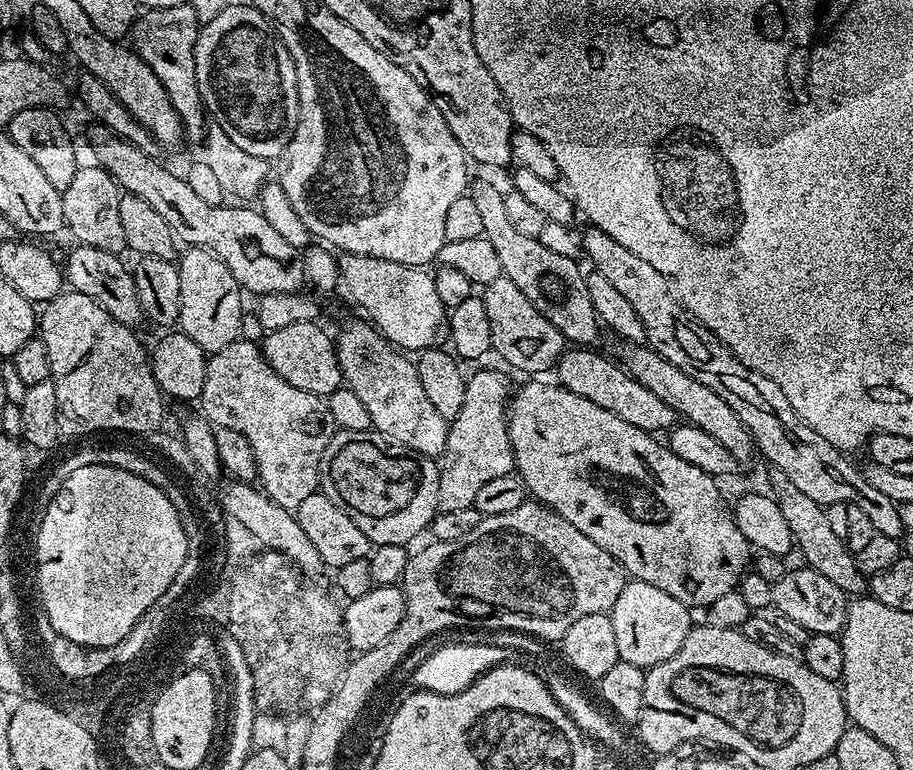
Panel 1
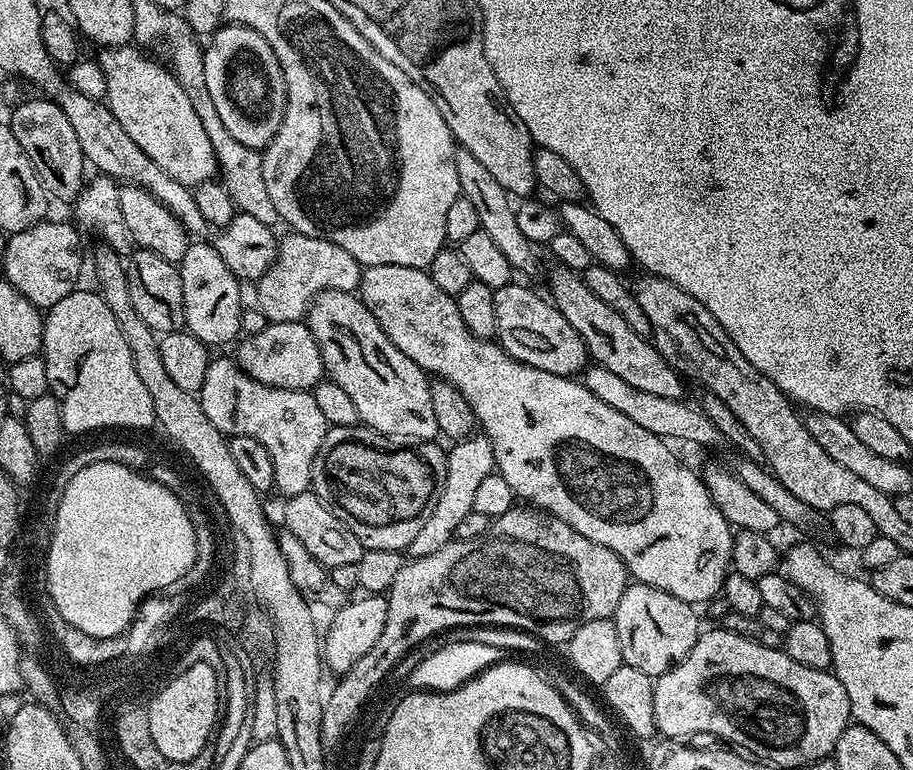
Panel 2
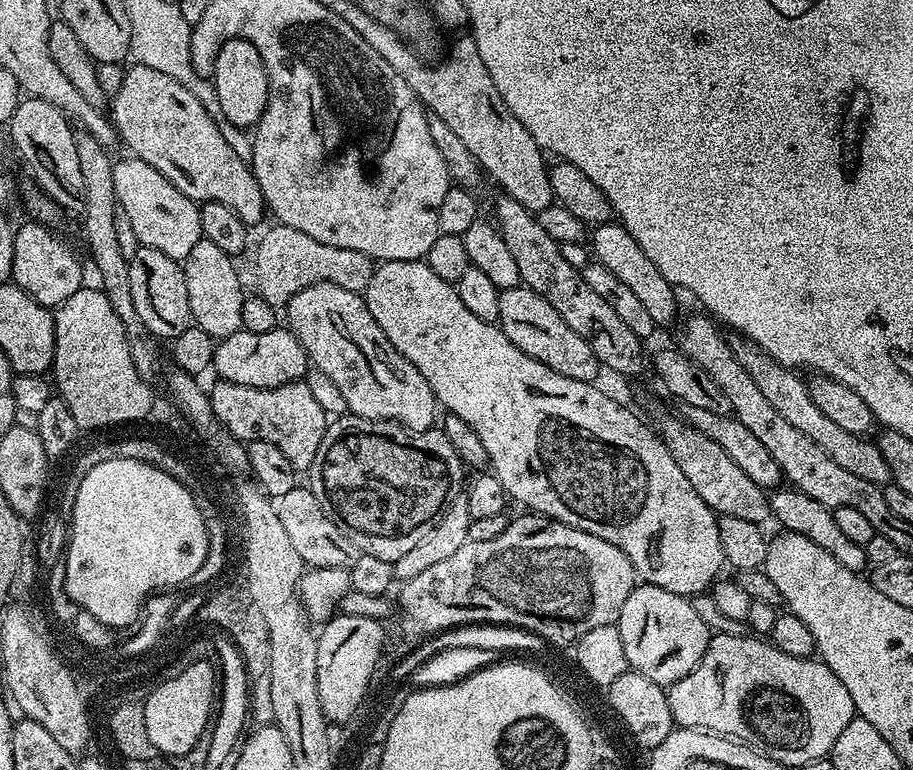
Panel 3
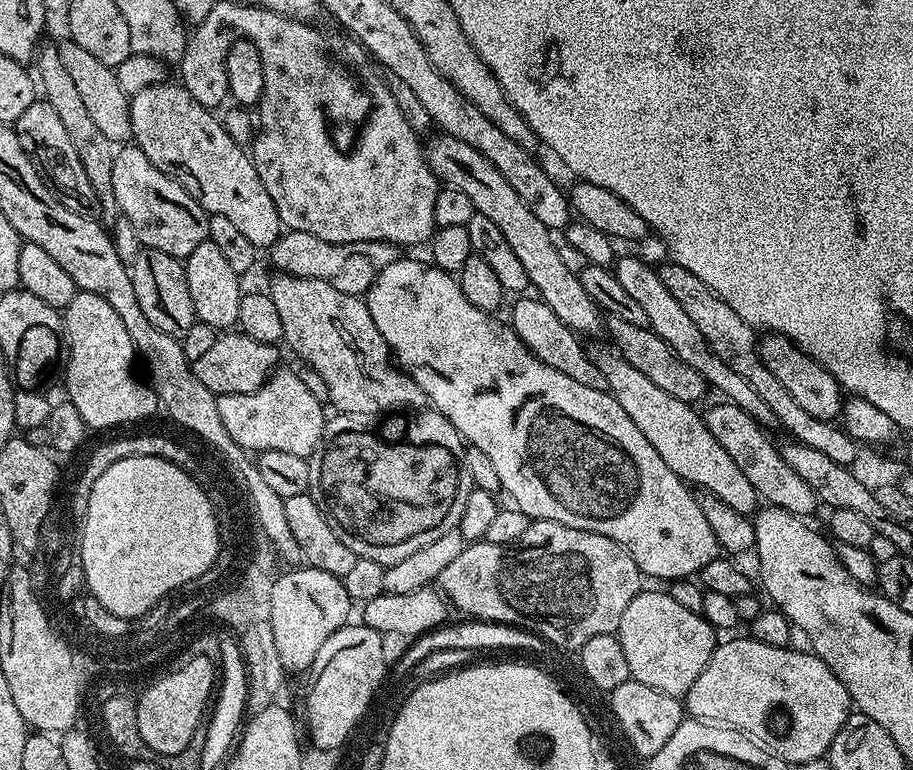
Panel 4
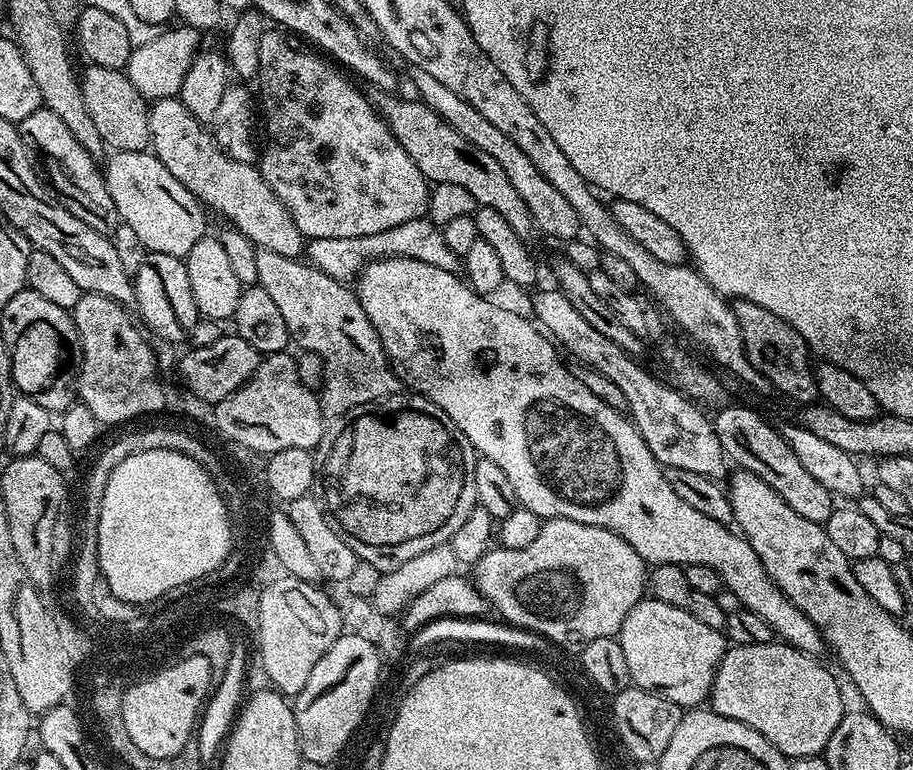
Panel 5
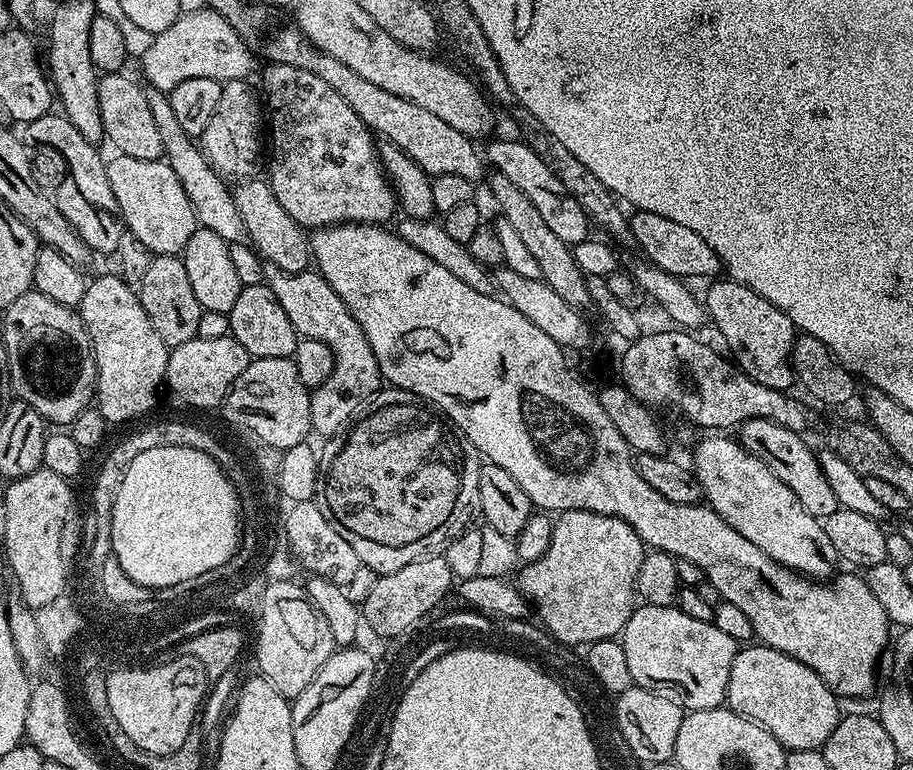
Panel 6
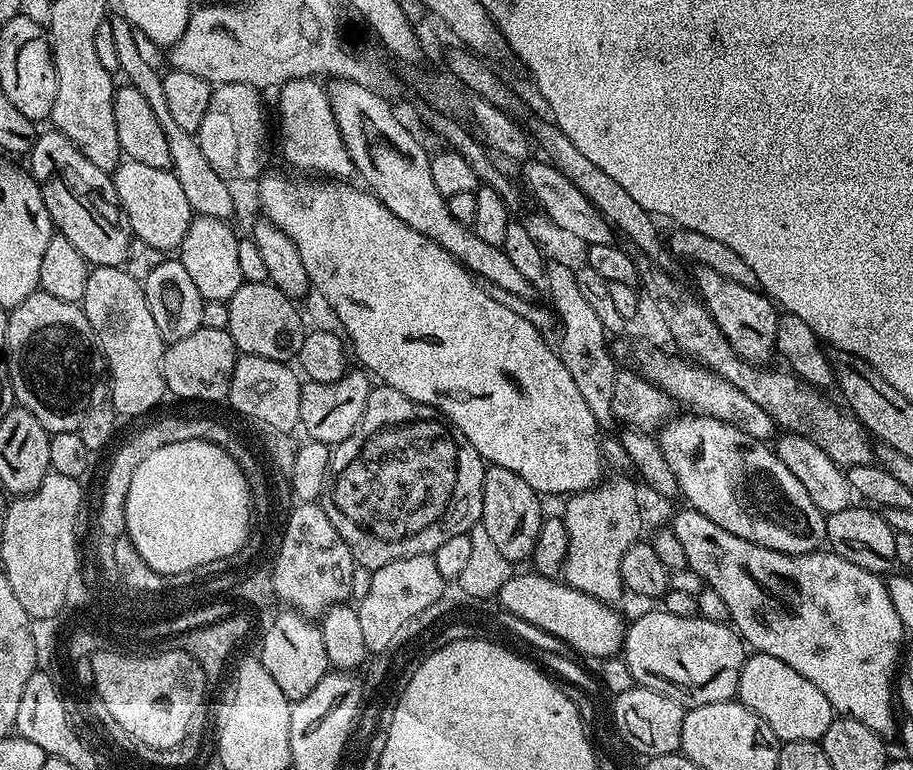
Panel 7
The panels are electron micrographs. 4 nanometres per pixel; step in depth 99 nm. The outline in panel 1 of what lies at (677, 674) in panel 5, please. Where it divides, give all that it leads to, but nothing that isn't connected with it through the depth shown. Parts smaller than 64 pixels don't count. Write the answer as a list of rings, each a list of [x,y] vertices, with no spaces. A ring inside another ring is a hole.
[[[635,578],[625,583],[610,615],[620,658],[645,670],[678,654],[682,642],[686,642],[694,627],[693,613],[682,602],[678,602],[678,598],[670,598],[666,590],[658,590],[658,586],[650,586]]]

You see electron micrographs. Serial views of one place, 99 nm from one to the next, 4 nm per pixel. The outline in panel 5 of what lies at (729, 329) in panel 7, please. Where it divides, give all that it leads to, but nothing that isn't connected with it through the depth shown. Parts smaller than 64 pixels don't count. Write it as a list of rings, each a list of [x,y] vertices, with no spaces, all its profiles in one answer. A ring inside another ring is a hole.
[[[732,300],[734,318],[738,318],[738,330],[742,330],[742,342],[746,354],[750,358],[750,366],[758,370],[772,384],[773,389],[792,400],[797,400],[797,405],[817,403],[820,388],[816,384],[815,371],[808,368],[810,349],[802,334],[794,330],[778,314],[770,314],[766,306],[758,306],[758,302],[749,300]]]

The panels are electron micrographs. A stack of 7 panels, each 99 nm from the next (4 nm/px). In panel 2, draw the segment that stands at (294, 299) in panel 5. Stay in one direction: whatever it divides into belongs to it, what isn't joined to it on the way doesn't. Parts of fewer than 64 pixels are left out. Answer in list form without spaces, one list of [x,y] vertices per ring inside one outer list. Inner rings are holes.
[[[326,290],[313,298],[306,313],[306,323],[318,350],[322,350],[322,360],[327,379],[334,381],[352,401],[360,415],[360,424],[373,428],[383,436],[403,438],[408,442],[432,442],[441,435],[438,422],[434,419],[434,409],[430,402],[430,376],[423,372],[413,360],[406,358],[390,338],[378,326],[374,314],[360,300],[356,292]]]

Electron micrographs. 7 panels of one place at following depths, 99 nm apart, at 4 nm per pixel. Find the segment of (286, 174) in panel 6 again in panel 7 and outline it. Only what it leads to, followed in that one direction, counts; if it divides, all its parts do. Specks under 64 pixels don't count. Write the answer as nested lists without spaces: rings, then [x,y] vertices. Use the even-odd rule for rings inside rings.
[[[298,78],[281,85],[278,92],[278,114],[280,116],[280,134],[282,136],[282,152],[288,164],[297,168],[297,173],[311,174],[316,178],[335,178],[347,181],[353,175],[352,158],[342,138],[342,130],[334,118],[334,110],[330,106],[327,87],[316,78]]]

